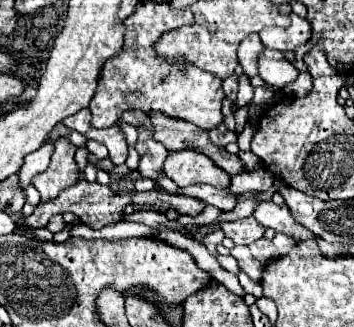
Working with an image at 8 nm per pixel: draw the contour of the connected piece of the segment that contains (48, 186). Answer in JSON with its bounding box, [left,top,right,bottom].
[34,137,80,201]

